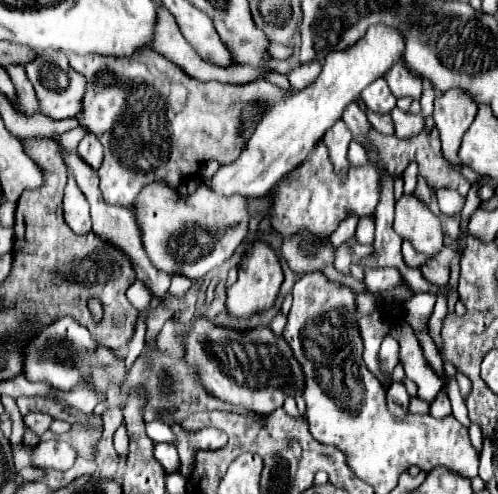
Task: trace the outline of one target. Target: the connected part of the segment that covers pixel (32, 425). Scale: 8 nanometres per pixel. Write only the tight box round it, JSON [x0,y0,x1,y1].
[24,412,54,436]

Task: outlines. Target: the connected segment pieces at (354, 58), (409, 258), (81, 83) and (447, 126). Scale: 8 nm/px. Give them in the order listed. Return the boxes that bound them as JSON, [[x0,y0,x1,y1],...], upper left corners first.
[[208,24,406,198],[402,242,430,268],[26,52,86,120],[434,88,478,164]]

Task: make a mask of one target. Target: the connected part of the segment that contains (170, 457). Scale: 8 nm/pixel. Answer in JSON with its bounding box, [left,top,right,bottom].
[154,444,180,472]

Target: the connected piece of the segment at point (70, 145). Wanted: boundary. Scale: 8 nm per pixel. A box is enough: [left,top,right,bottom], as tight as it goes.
[57,126,87,154]

